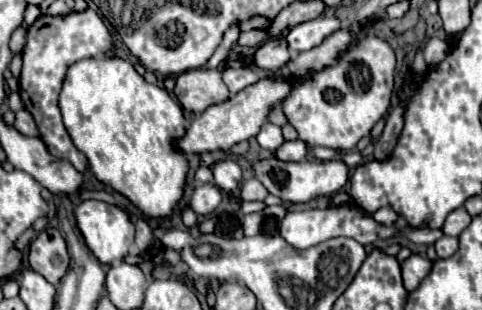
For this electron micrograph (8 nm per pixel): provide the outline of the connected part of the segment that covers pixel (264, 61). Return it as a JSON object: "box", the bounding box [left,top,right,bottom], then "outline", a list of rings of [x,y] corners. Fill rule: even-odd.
{"box":[246,37,290,69],"outline":[[[274,37],[274,39],[268,39],[262,47],[256,49],[254,53],[254,59],[246,65],[250,69],[280,69],[282,65],[286,65],[290,61],[290,53],[288,53],[288,47],[286,47],[286,41],[284,37]]]}

